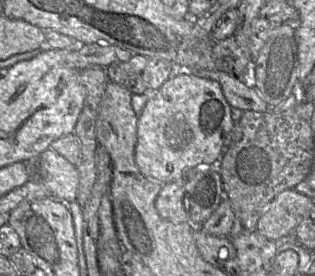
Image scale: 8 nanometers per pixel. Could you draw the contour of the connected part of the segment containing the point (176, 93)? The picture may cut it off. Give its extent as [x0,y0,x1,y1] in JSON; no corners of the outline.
[135,64,234,184]

